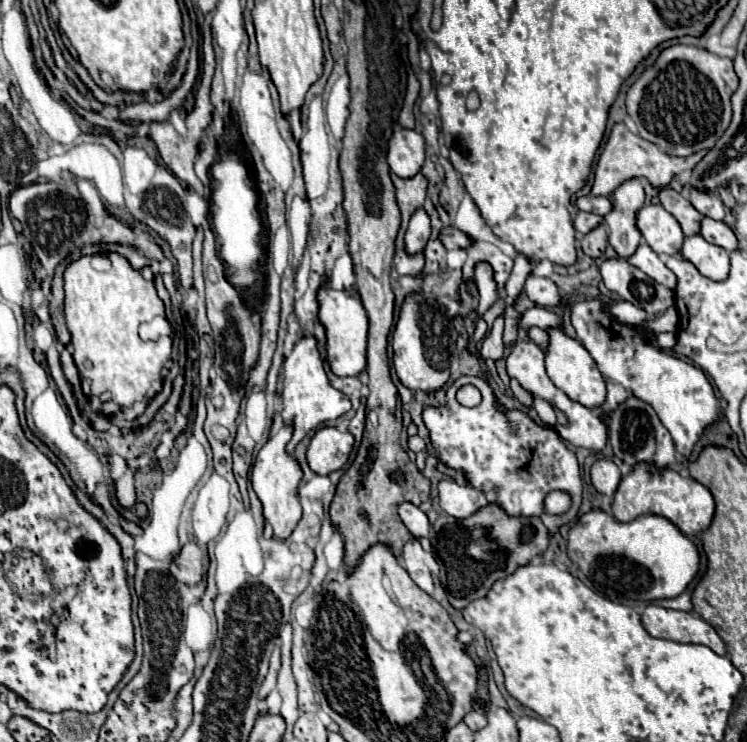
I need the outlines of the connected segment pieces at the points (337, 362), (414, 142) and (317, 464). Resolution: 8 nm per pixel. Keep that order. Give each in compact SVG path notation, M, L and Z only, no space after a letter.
M324 276L318 288L318 320L326 330L326 360L336 376L358 376L366 368L366 332L368 318L356 290L334 290L330 278Z
M398 126L388 142L388 164L394 174L410 178L424 164L424 136L416 130Z
M330 426L320 428L310 440L306 452L310 470L324 476L334 470L340 470L348 462L352 446L354 446L354 436L350 432L340 432Z

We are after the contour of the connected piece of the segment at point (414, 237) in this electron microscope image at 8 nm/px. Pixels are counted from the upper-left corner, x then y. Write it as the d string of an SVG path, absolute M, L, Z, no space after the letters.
M420 208L420 210L416 210L416 214L410 218L410 226L408 226L408 230L406 230L406 238L404 238L406 254L414 256L414 254L424 252L428 238L430 238L430 218L428 218L428 214Z

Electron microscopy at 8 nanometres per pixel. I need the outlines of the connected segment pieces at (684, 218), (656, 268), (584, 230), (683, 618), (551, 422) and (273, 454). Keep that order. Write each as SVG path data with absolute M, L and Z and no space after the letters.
M666 186L666 188L660 188L658 198L660 198L660 204L664 206L664 210L668 210L680 222L682 232L686 236L698 234L698 224L700 224L702 216L680 192L676 192L674 188Z
M644 240L640 242L638 250L636 250L632 256L628 256L628 262L630 262L632 266L640 268L644 274L648 274L650 278L654 278L656 282L660 282L660 284L666 286L666 288L674 288L674 286L676 286L676 276L674 276L674 272L670 272L670 270L666 268L666 264L658 258L658 254L656 254Z
M578 212L572 220L576 232L580 234L588 234L592 228L596 228L598 224L602 222L602 216L596 216L596 214L590 214L590 212Z
M648 604L642 614L642 626L652 636L674 642L704 644L718 654L726 654L724 642L720 640L716 630L708 622L704 622L698 614L694 616L692 612L678 612L656 604Z
M534 398L534 410L538 412L538 416L540 416L540 420L542 420L542 424L544 424L544 426L556 428L558 420L556 420L556 412L554 412L554 408L552 408L550 404L546 404L544 400Z
M282 426L280 432L270 442L266 442L264 448L258 452L252 468L252 488L262 502L264 520L266 524L272 526L274 538L278 540L286 540L302 516L302 506L298 502L298 484L302 478L302 470L298 462L286 452L288 442L290 442L290 428Z

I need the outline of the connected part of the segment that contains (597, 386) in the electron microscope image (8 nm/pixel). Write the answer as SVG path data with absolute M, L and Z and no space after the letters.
M546 328L546 334L548 334L546 372L548 372L548 378L554 382L554 386L560 388L570 400L580 402L582 406L588 406L588 408L600 406L606 398L606 384L590 352L576 338L570 338L560 328Z

